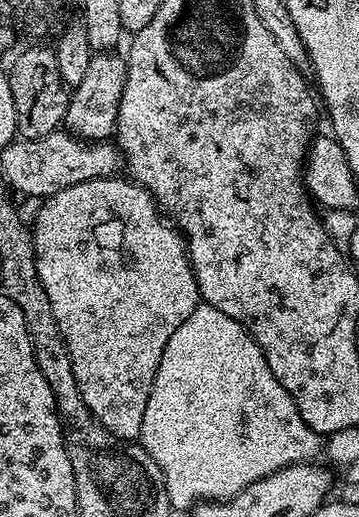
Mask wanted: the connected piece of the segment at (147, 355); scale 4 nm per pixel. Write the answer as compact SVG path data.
M114 176L87 180L83 184L75 184L71 188L60 190L57 194L50 194L42 201L41 211L38 212L31 229L39 280L43 280L43 288L47 288L47 297L51 299L51 312L55 312L55 324L59 324L59 332L67 344L67 352L71 352L71 368L75 372L83 404L116 438L137 440L141 437L143 408L147 408L149 394L153 391L155 372L159 368L163 348L167 348L167 340L171 340L175 328L179 328L179 324L183 324L183 320L187 320L187 316L195 312L195 308L201 302L201 293L197 287L193 265L189 263L186 239L166 221L157 203L144 188L132 180L122 178Z

